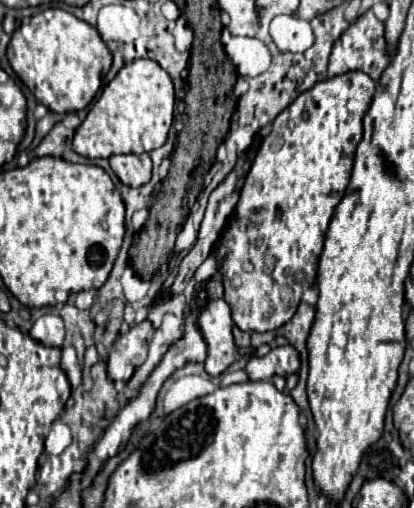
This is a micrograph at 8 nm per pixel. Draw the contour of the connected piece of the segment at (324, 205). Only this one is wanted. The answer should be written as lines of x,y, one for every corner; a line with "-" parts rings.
347,71
315,83
277,115
271,123
271,133
263,137
245,177
239,203
223,229
223,241
217,253
217,265
225,277
225,301
241,331
263,333
279,329
293,317
303,291
315,283
323,235
337,203
347,191
355,149
363,137
363,115
369,109
373,91
375,81
363,71

